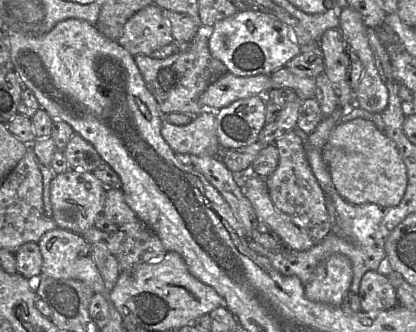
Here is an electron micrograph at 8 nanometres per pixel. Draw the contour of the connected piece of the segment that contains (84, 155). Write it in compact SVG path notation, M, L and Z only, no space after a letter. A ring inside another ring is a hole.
M74 133L67 146L62 151L69 169L94 171L99 165L105 163L95 147L81 135Z

